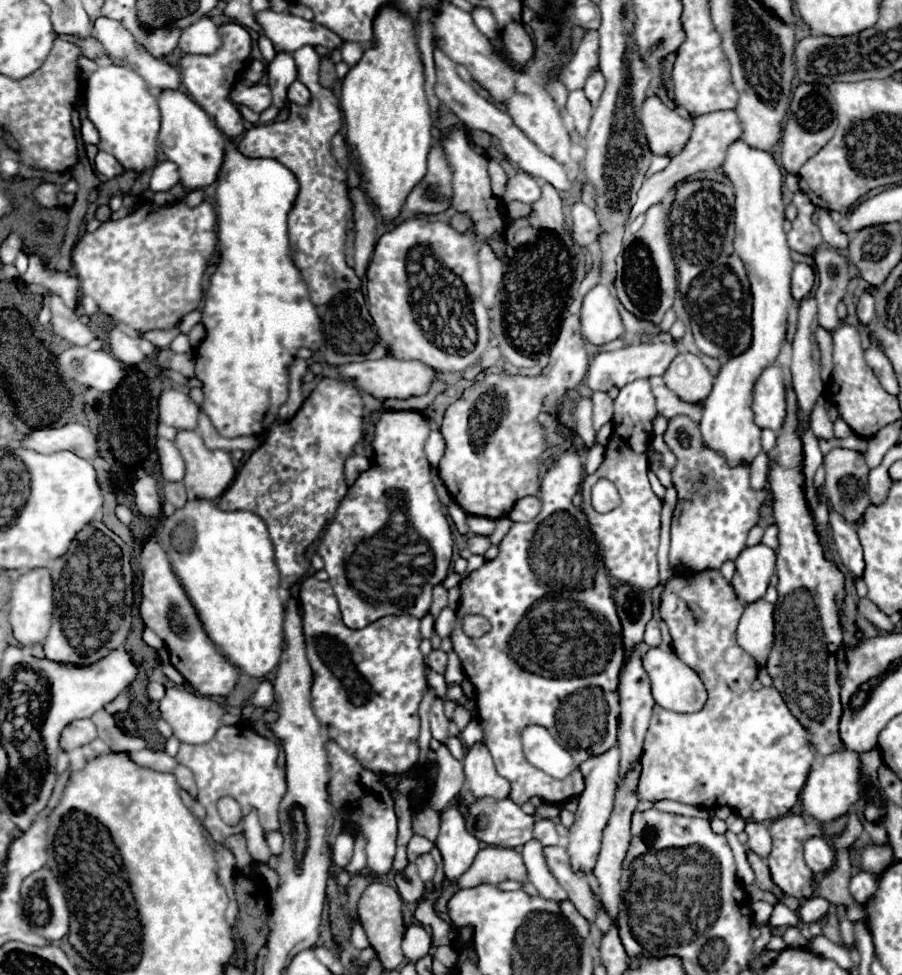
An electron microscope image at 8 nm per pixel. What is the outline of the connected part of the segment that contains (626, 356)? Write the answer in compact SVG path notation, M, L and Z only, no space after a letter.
M660 340L652 342L634 342L632 346L614 350L614 352L600 352L598 356L592 358L590 368L588 368L588 386L592 390L602 390L608 392L610 388L622 388L628 382L634 382L638 378L652 378L652 376L662 376L670 362L676 358L680 350L674 344L666 344Z

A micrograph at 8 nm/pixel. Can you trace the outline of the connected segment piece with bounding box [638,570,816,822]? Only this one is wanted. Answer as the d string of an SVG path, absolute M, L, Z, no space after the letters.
M682 570L668 578L664 590L670 590L674 596L678 596L692 614L692 640L686 648L688 654L680 654L680 658L684 658L684 662L696 670L706 684L708 702L696 714L676 714L654 706L640 758L642 774L638 782L638 796L654 802L676 800L702 808L728 806L746 822L762 822L788 814L798 800L798 792L806 784L816 750L810 742L808 730L804 730L804 726L800 726L800 722L792 716L776 688L763 686L760 690L752 690L756 662L736 642L736 626L744 606L736 598L732 584L720 574L720 570L702 570L696 574L684 574Z

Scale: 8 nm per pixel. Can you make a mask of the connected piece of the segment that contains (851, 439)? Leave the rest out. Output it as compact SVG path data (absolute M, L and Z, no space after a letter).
M850 434L844 440L820 440L820 450L826 454L832 448L850 448L850 450L860 450L860 454L866 454L866 438L860 438L858 434Z

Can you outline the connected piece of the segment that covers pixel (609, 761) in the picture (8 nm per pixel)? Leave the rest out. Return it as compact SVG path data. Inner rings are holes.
M612 746L604 754L592 756L580 764L580 772L584 774L586 788L578 798L576 820L570 828L570 844L568 844L568 856L570 856L570 864L574 870L592 870L596 864L600 842L602 842L602 832L608 824L608 818L614 806L616 788L618 788L618 762L620 762L620 748Z

